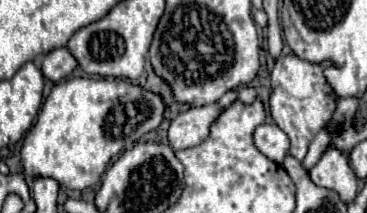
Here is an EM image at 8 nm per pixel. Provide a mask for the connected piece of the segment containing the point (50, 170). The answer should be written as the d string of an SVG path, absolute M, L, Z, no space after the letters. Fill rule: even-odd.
M70 78L56 84L22 146L24 170L56 178L70 190L94 186L112 158L162 124L162 96L122 78Z

